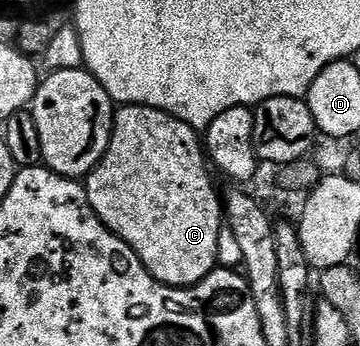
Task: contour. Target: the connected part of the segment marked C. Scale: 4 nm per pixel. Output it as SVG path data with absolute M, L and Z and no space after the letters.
M120 105L112 119L112 134L106 153L86 178L88 202L101 223L138 255L155 281L186 289L197 285L218 265L218 241L222 228L222 197L208 174L206 149L197 130L161 109L145 105Z

